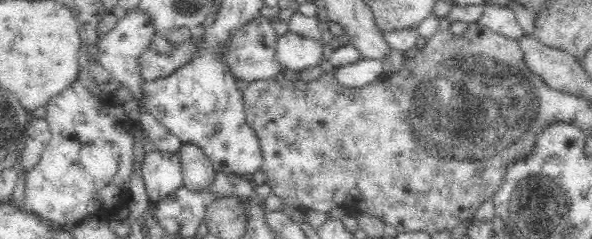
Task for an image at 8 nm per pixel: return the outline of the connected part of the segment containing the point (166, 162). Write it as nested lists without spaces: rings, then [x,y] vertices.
[[[179,152],[149,153],[140,164],[141,178],[149,202],[157,204],[183,185]]]

